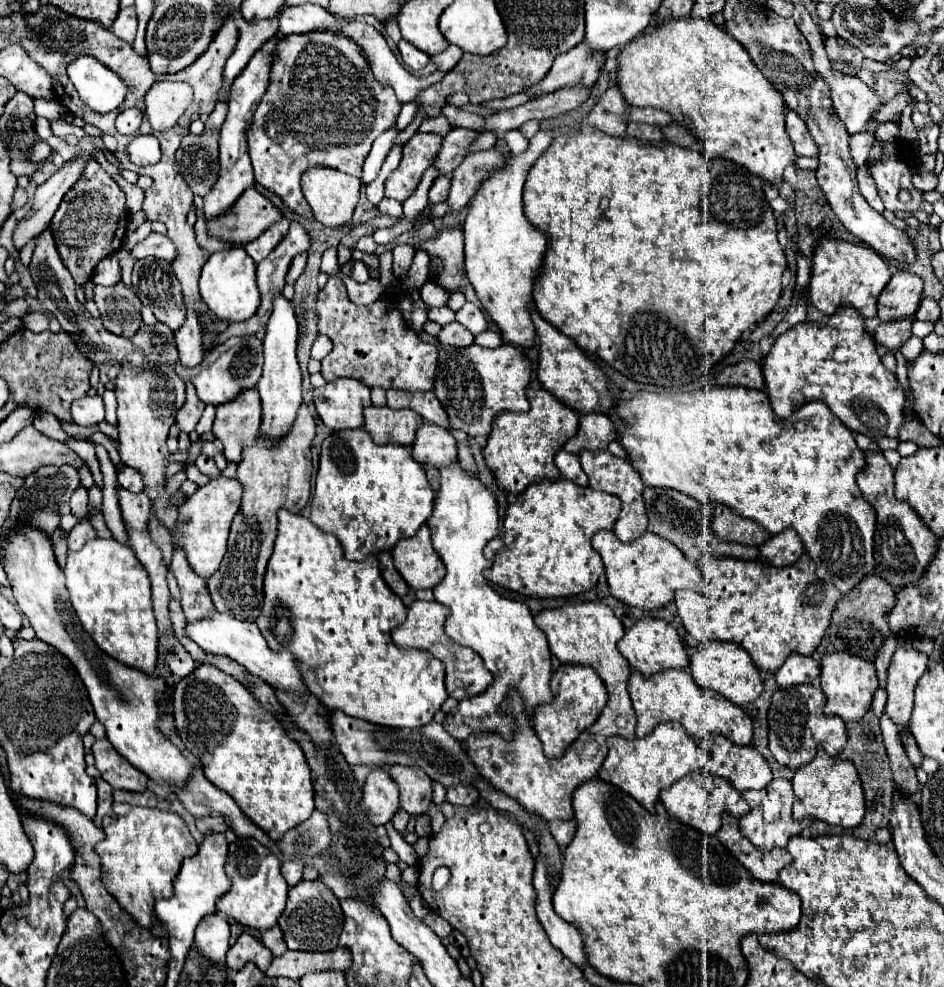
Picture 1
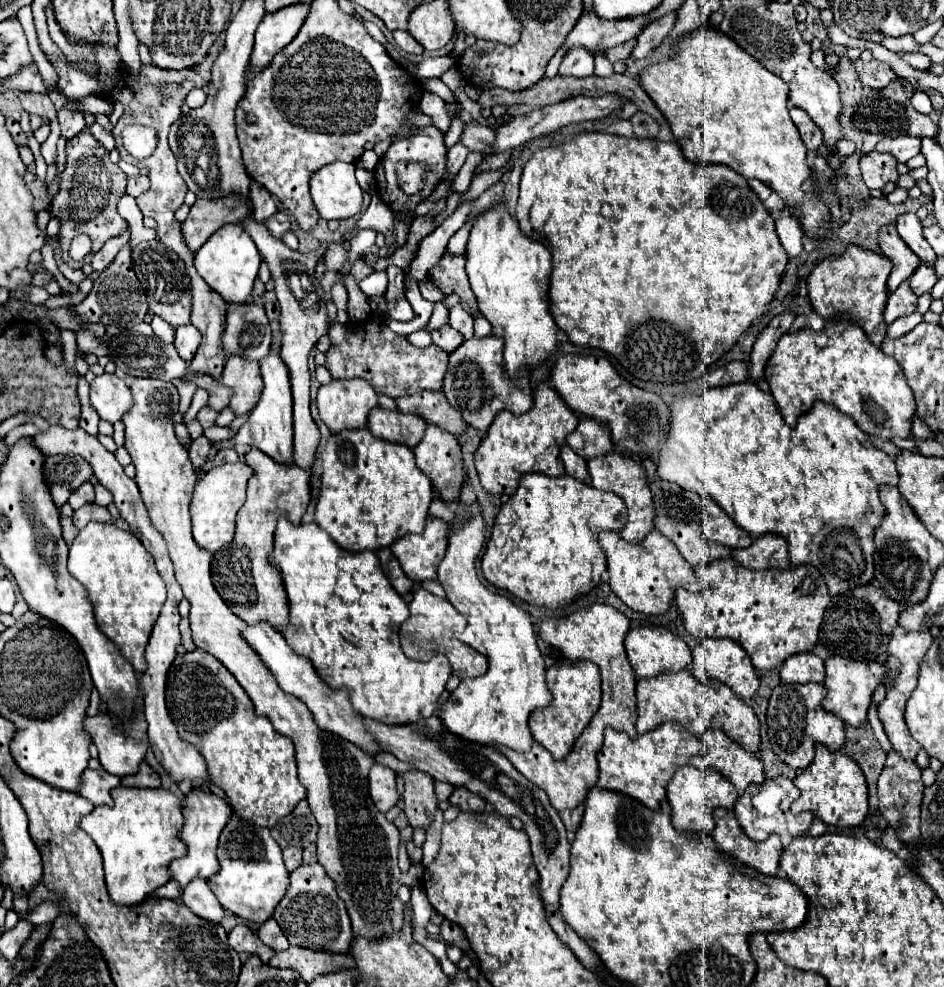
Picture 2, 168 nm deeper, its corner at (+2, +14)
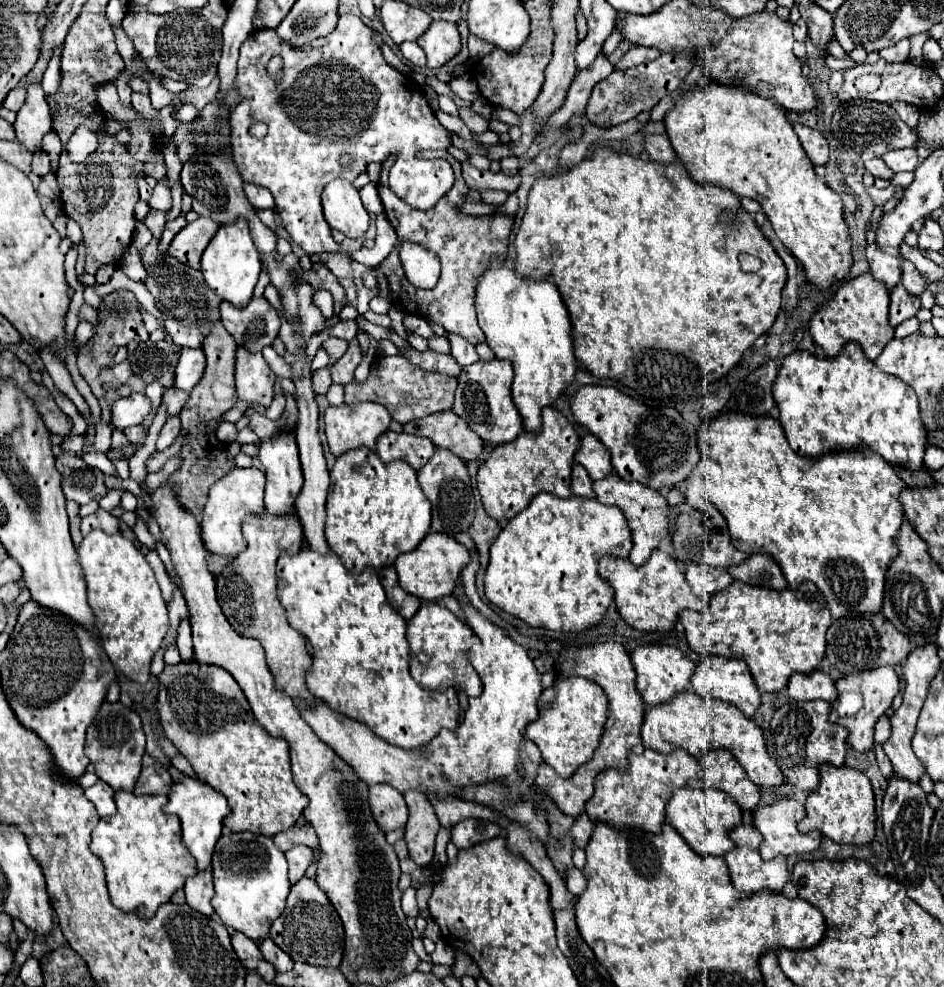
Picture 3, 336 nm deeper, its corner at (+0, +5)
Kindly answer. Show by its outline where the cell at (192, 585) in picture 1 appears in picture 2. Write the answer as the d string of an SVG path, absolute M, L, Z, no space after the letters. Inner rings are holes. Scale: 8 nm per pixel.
M137 378L131 386L131 392L135 404L123 418L125 448L129 450L133 466L137 468L135 482L149 512L151 524L167 542L167 552L175 566L177 582L183 588L183 596L191 604L189 620L193 630L193 644L223 662L223 666L237 678L237 682L251 698L255 712L267 716L277 732L293 740L299 782L307 788L309 810L319 824L317 862L335 882L337 894L347 906L353 936L381 940L381 936L399 934L403 930L403 902L399 900L397 890L399 886L407 886L405 874L397 866L399 830L395 824L387 822L385 814L375 808L369 796L367 774L373 760L355 744L319 730L309 708L279 688L271 670L263 664L257 652L253 652L253 646L249 646L249 642L243 638L241 632L247 628L247 624L227 608L213 586L213 554L197 546L191 536L189 506L199 474L187 456L187 448L179 444L173 432L171 418L179 406L179 392L171 382L153 378ZM321 798L327 798L325 806L321 806Z

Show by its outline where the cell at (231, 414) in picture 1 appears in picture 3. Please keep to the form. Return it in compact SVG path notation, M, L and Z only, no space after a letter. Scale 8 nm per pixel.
M243 347L237 349L235 385L237 385L237 397L239 397L241 401L259 403L259 405L263 405L263 407L269 407L271 401L273 401L273 397L275 397L275 391L273 391L275 379L277 379L277 375L269 369L269 365L265 363L265 359L263 359L261 353L249 353L249 351L243 349Z

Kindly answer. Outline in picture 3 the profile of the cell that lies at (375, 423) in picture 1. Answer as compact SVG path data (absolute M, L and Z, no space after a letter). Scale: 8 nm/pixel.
M385 431L377 439L377 455L381 457L383 463L403 459L413 469L421 469L431 459L433 451L435 451L433 443L429 439L417 437L417 435Z

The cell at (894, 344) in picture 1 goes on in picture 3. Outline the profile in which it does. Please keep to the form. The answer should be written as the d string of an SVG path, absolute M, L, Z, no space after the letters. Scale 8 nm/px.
M899 283L891 289L891 307L889 307L889 323L897 327L901 321L911 319L921 309L919 297L905 291L905 287Z

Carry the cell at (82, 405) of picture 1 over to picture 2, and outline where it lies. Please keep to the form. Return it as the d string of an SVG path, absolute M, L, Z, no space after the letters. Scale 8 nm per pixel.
M103 374L91 382L91 404L101 420L113 424L133 408L133 396L121 378L115 374Z

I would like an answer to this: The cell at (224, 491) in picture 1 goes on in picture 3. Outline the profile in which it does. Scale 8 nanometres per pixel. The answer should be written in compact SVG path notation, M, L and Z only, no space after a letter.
M255 467L233 469L209 489L209 499L203 509L203 523L201 523L201 539L209 553L235 557L245 549L245 539L241 535L241 523L243 523L245 513L249 511L263 513L265 509L263 489L265 489L265 475Z

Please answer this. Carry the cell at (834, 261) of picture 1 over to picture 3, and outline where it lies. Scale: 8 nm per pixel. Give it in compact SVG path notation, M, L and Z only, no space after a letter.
M863 273L845 281L829 301L825 301L809 321L809 331L813 341L823 349L827 357L833 357L841 351L847 341L857 341L865 355L875 361L883 347L895 337L893 327L889 325L889 289L871 277L871 273Z

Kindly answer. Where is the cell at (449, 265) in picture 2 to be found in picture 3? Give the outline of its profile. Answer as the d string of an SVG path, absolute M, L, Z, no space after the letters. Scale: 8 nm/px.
M435 149L435 151L419 151L417 157L424 159L447 159L455 171L455 185L437 201L435 207L431 207L429 211L415 211L411 209L407 203L403 203L391 189L387 183L389 177L389 169L396 161L394 155L383 161L383 169L381 169L381 179L377 183L377 191L379 197L383 201L385 207L385 217L389 219L389 223L393 225L399 241L411 241L417 243L421 247L425 247L427 251L435 253L439 257L441 263L441 277L437 281L437 285L429 291L419 289L415 285L409 283L409 279L405 277L401 259L397 249L393 249L393 253L389 253L389 257L381 263L381 269L385 271L387 279L389 279L389 289L391 289L391 301L393 305L397 305L401 311L405 313L413 313L413 315L421 315L427 321L435 321L441 323L445 327L445 331L451 333L459 333L465 339L469 339L473 345L485 341L485 335L481 331L481 327L477 325L477 317L475 317L475 285L477 285L477 277L487 269L487 261L491 255L501 255L505 257L507 253L507 245L509 245L509 235L511 235L511 227L513 227L513 217L507 215L489 215L489 217L469 217L469 215L461 215L459 207L465 201L465 193L467 193L467 185L461 177L461 163L451 157L445 149Z

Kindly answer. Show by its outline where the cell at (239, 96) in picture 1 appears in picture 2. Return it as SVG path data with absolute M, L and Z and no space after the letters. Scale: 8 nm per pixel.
M291 4L273 14L265 14L255 32L255 48L251 54L249 72L261 72L265 66L265 48L273 50L273 56L285 48L303 26L311 4Z

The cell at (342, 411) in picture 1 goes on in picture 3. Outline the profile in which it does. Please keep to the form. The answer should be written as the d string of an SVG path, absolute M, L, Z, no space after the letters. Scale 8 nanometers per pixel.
M379 403L331 405L325 411L325 435L335 457L355 447L375 449L377 437L389 429L391 415Z

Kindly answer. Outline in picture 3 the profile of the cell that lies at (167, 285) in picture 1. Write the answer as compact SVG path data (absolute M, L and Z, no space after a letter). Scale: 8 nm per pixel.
M151 241L143 251L143 267L147 269L147 291L155 297L157 309L163 315L163 327L179 347L201 347L203 337L209 333L211 323L219 319L221 299L205 285L201 271L191 269L175 257L161 253L157 241Z

